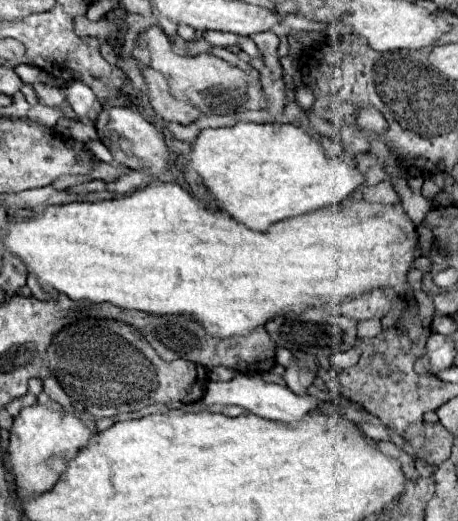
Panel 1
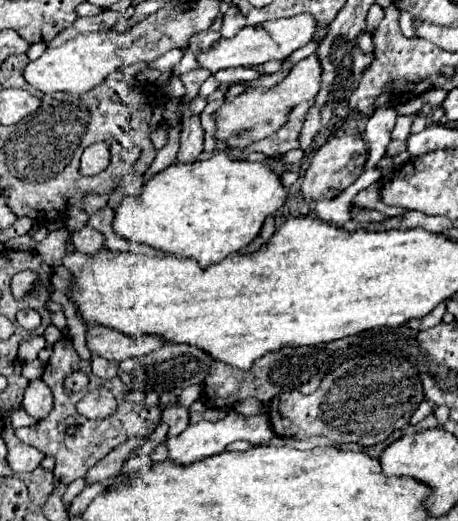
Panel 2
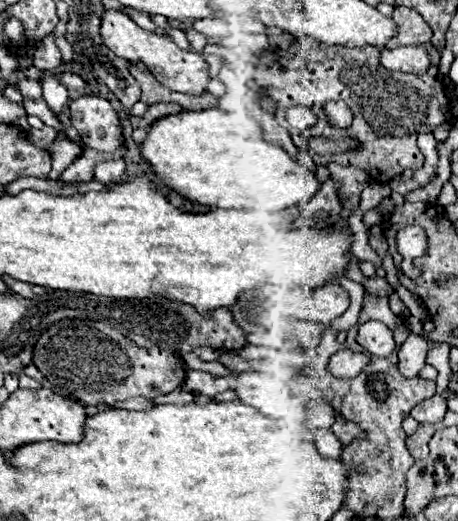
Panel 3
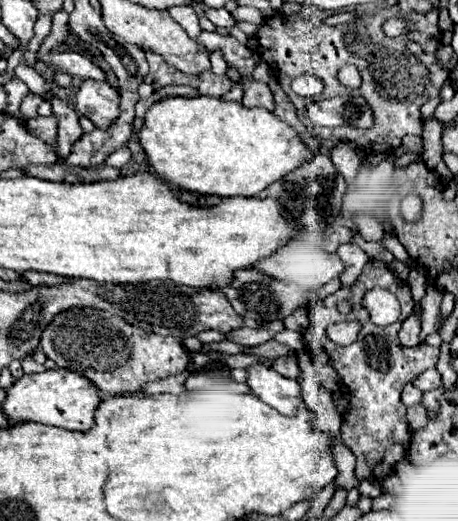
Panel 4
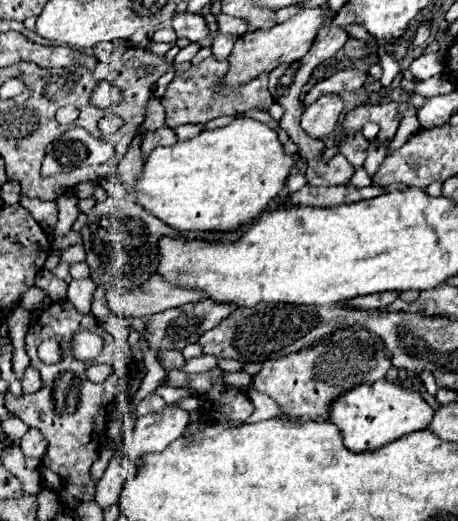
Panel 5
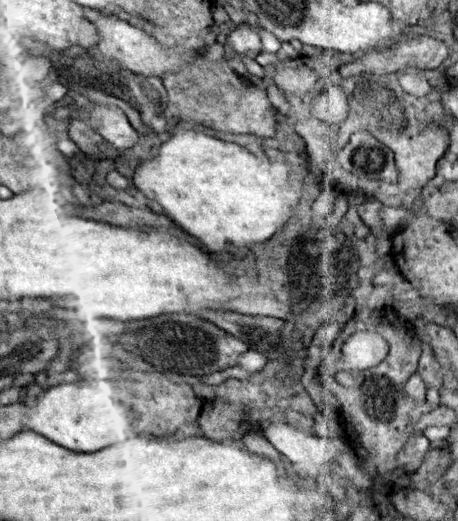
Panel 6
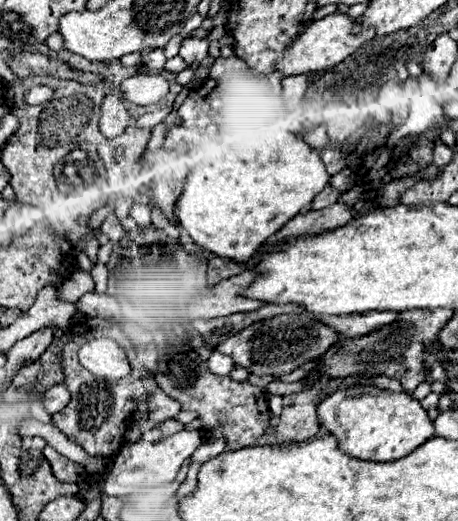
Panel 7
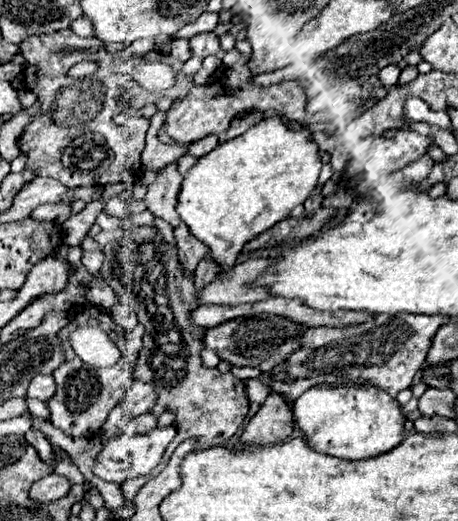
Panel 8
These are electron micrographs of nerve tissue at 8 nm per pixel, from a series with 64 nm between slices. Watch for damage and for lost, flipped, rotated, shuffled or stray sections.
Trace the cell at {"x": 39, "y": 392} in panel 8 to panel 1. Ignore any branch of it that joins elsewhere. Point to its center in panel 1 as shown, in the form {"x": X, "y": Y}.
{"x": 439, "y": 348}

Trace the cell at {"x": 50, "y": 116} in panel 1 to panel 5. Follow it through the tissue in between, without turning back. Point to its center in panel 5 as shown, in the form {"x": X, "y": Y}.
{"x": 436, "y": 112}

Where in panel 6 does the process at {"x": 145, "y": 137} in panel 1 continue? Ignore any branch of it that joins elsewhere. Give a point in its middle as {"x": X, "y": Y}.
{"x": 110, "y": 122}

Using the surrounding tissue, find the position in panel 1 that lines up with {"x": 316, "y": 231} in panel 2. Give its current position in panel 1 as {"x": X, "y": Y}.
{"x": 151, "y": 200}

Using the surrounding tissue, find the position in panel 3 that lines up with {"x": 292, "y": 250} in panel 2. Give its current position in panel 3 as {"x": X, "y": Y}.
{"x": 148, "y": 205}

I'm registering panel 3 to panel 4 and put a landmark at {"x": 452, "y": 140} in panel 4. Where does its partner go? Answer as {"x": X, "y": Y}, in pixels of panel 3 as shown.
{"x": 448, "y": 173}

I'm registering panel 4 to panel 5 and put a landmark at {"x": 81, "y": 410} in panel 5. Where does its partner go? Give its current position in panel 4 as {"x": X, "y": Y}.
{"x": 359, "y": 371}

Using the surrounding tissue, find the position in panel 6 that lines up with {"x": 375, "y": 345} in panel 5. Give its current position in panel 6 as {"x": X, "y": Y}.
{"x": 69, "y": 346}

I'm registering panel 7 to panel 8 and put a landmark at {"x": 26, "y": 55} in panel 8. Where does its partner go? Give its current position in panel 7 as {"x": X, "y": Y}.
{"x": 12, "y": 76}

